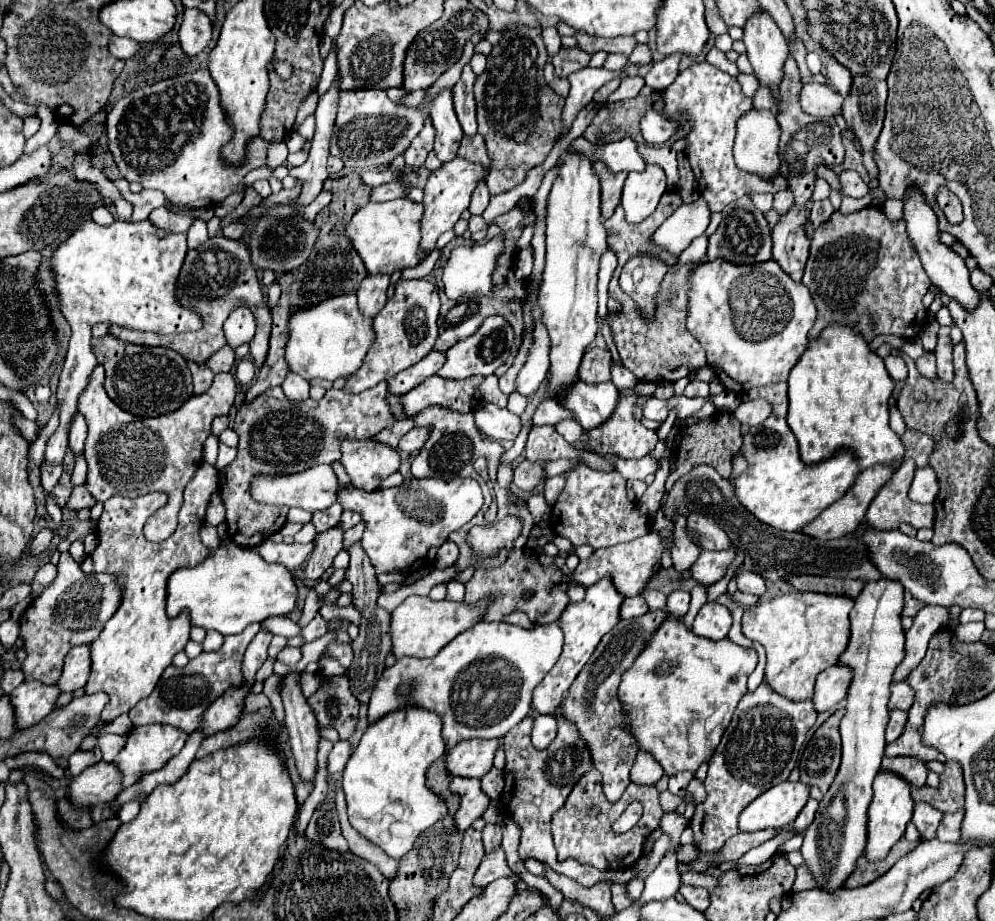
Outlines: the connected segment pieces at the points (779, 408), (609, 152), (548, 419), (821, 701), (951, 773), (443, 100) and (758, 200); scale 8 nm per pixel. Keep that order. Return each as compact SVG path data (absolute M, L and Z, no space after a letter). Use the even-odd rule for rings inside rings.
M776 383L772 387L760 387L752 389L744 395L746 399L766 399L772 405L772 413L778 417L786 417L788 411L788 395L786 395L786 383Z
M576 137L570 147L570 153L580 153L586 155L592 161L602 161L612 173L618 171L644 171L646 169L646 161L638 151L636 141L632 141L630 137L614 141L614 143L590 143L586 141L586 137Z
M544 399L533 414L533 425L555 425L562 419L575 419L574 414L553 399Z
M834 665L834 667L822 671L818 675L816 693L812 697L814 709L820 713L820 711L826 711L826 709L838 705L840 701L844 701L848 695L852 677L854 677L854 671L848 665Z
M946 761L946 769L940 775L940 787L928 787L912 789L914 801L930 801L936 809L944 813L960 811L964 805L964 781L962 781L962 769L956 761Z
M450 91L440 93L430 107L430 117L436 129L436 143L434 143L434 153L436 157L444 163L456 157L460 139L462 139L462 127L456 119L454 107L452 107L452 95Z
M771 193L764 194L749 194L755 207L760 209L763 213L766 213L772 209L773 205L773 195Z

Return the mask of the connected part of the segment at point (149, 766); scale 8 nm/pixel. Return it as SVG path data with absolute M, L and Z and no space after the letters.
M144 725L144 727L136 727L132 731L132 735L128 737L126 747L114 759L114 763L118 765L118 769L124 775L124 787L130 787L144 773L152 773L152 771L162 769L162 765L166 765L166 761L170 757L174 757L174 755L180 753L180 749L186 743L186 739L188 739L188 735L182 729L174 729L174 727L168 727L168 725Z

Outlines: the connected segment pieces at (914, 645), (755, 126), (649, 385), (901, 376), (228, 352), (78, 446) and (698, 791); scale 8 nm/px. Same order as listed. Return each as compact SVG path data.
M926 605L920 609L914 617L914 625L910 631L906 631L906 655L902 663L894 671L894 681L902 681L906 673L910 673L926 655L930 637L942 629L950 621L950 609L948 607L930 607Z
M750 109L738 119L734 159L744 171L758 173L762 177L772 177L778 173L778 139L780 125L774 111Z
M638 381L638 385L634 387L634 395L638 397L638 399L642 399L644 401L644 397L648 399L648 397L652 397L654 395L654 391L656 391L656 383L652 383L652 381Z
M888 355L888 357L884 359L884 363L886 363L886 369L888 369L888 373L890 373L890 377L892 377L894 381L904 381L904 379L908 377L906 363L904 363L898 355Z
M224 345L222 349L218 349L216 353L210 355L210 359L206 361L206 365L214 371L214 373L222 373L222 371L230 371L234 365L234 349Z
M76 411L74 417L72 417L68 439L70 439L70 447L72 447L74 455L84 449L84 441L86 441L86 419L84 419L84 415L80 411Z
M696 777L690 781L690 785L688 785L688 795L686 795L686 801L688 801L688 797L694 797L694 801L696 803L702 803L702 797L704 797L704 783L702 781L698 781Z

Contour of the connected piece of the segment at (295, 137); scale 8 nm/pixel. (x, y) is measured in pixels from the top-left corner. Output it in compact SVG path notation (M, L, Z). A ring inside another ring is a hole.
M297 131L291 132L291 134L285 139L288 150L291 153L301 150L305 142L306 139L303 138Z

